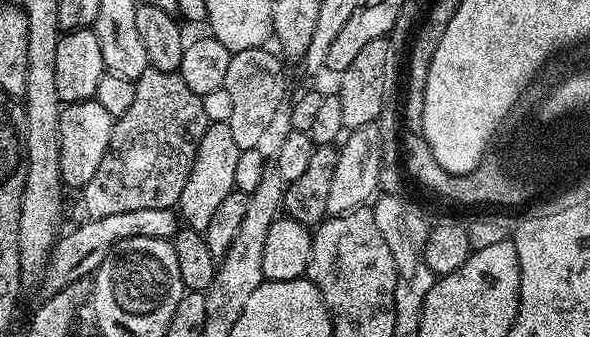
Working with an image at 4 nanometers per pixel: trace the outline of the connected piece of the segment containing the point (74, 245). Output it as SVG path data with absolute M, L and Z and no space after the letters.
M139 208L139 212L119 212L119 216L103 216L102 218L89 218L82 226L74 230L66 229L53 245L53 252L45 266L45 276L39 283L42 295L48 296L67 288L67 284L75 284L75 280L89 278L99 264L111 252L115 244L124 238L135 236L151 236L152 238L172 239L179 229L179 214L176 209L167 208Z

